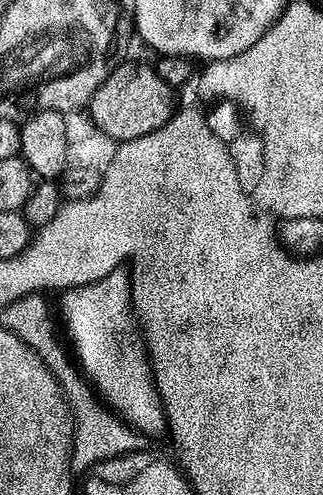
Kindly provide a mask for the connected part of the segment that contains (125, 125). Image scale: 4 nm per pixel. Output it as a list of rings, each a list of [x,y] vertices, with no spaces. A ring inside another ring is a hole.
[[[118,62],[110,69],[108,78],[104,78],[104,82],[92,94],[88,105],[89,118],[99,131],[117,142],[140,138],[169,122],[176,111],[174,96],[175,93],[154,73],[149,63]]]

